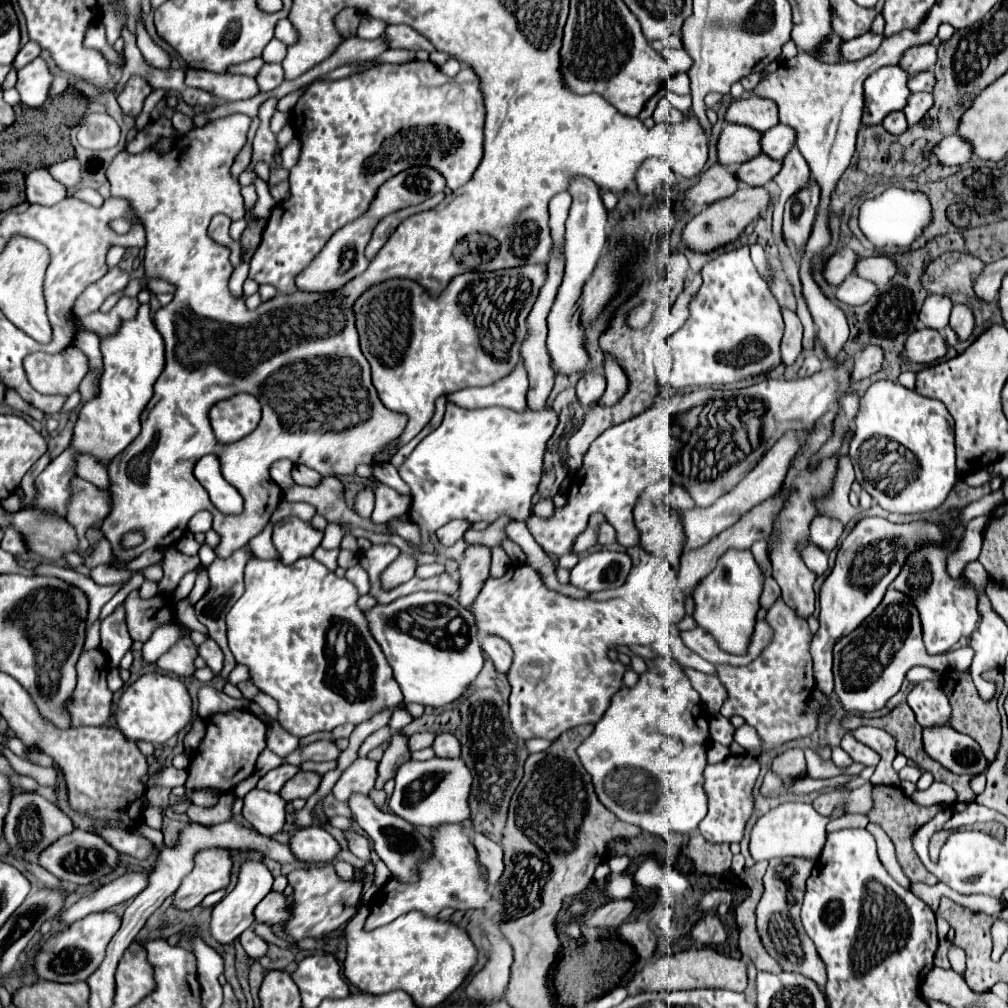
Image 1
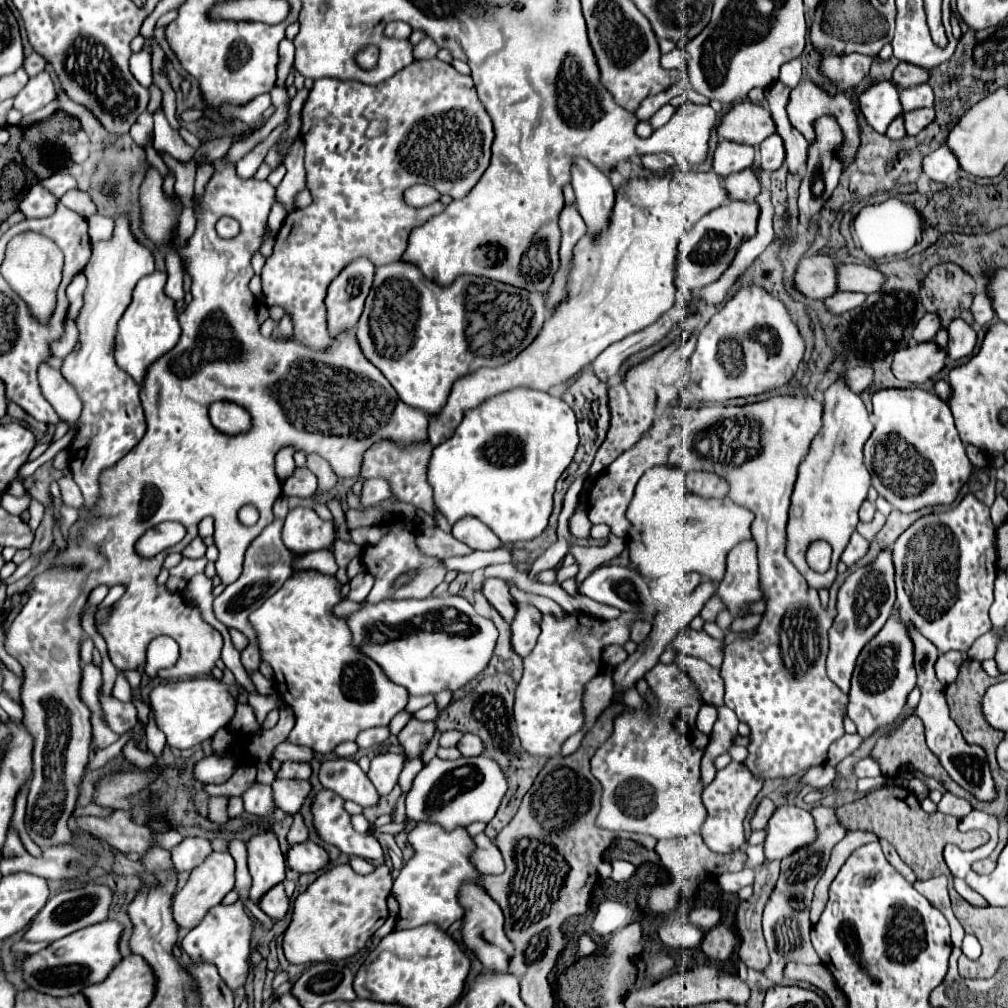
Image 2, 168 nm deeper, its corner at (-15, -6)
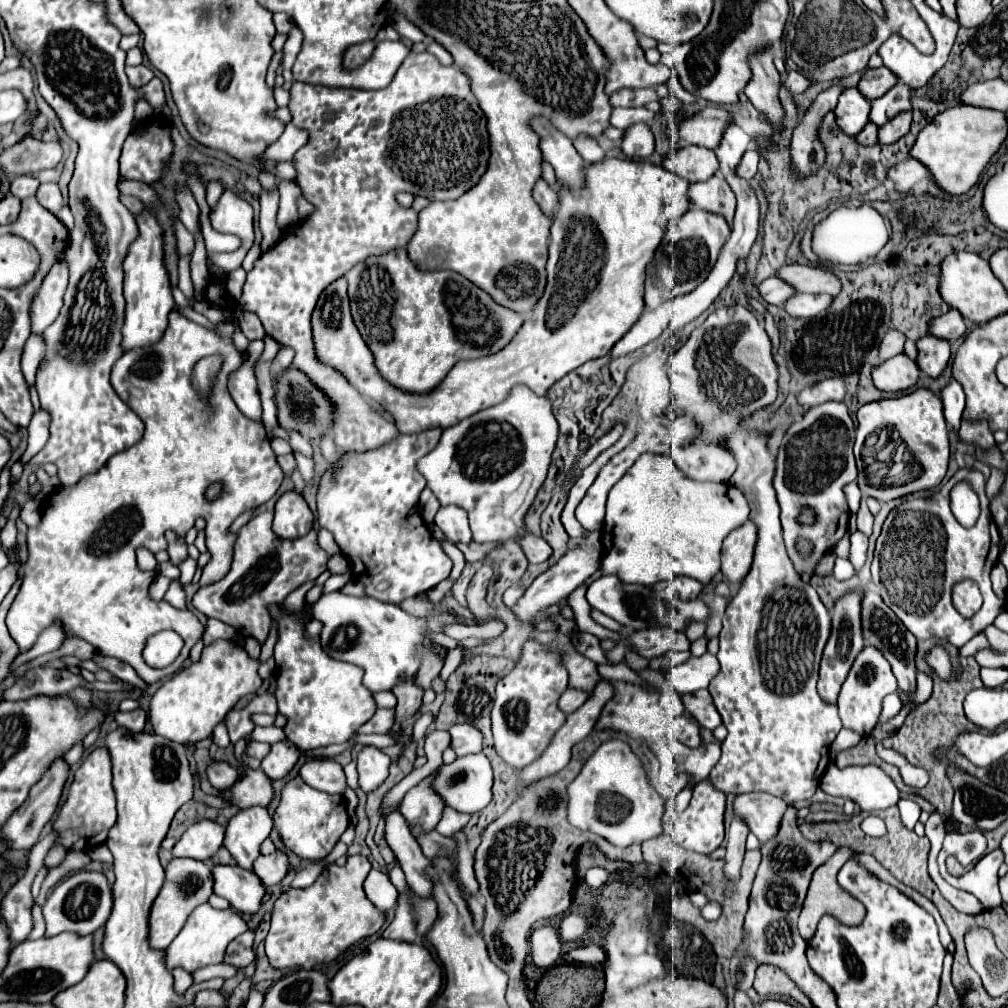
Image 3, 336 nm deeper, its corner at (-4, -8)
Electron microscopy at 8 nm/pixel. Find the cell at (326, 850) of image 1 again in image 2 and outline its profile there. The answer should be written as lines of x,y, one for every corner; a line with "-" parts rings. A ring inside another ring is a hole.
303,842
291,846
285,854
285,860
293,872
307,874
307,872
319,872
323,866
327,866
329,856
319,844

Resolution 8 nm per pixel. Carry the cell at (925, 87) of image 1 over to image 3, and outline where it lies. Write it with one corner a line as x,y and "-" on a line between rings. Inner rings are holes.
898,82
894,88
890,88
882,98
876,98
872,102
872,112
870,112
870,120
878,126
886,124
888,120
892,120
896,114
912,110
910,104
910,94
912,90
904,84

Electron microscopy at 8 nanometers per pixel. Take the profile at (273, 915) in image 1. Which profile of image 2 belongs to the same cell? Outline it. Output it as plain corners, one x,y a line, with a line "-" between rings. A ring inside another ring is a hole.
275,884
271,890
263,894
259,900
259,908
271,918
271,920
281,920
289,912
289,898
285,896
283,884

